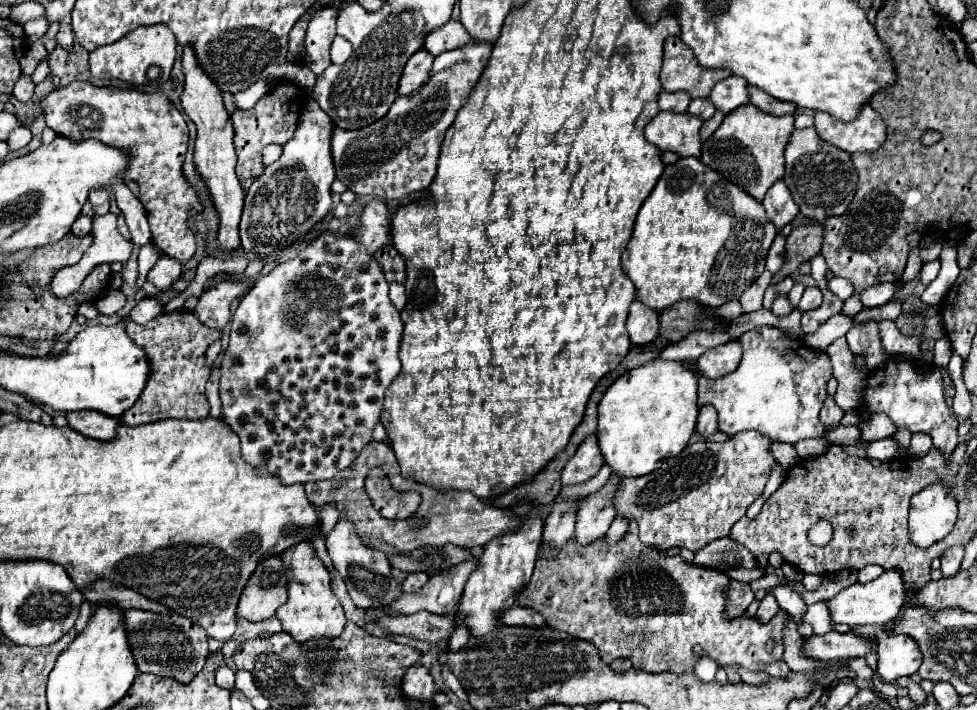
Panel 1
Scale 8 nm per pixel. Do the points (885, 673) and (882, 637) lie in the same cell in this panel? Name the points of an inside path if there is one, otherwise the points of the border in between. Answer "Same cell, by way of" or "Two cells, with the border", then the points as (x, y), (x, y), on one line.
Same cell, by way of (888, 655)

